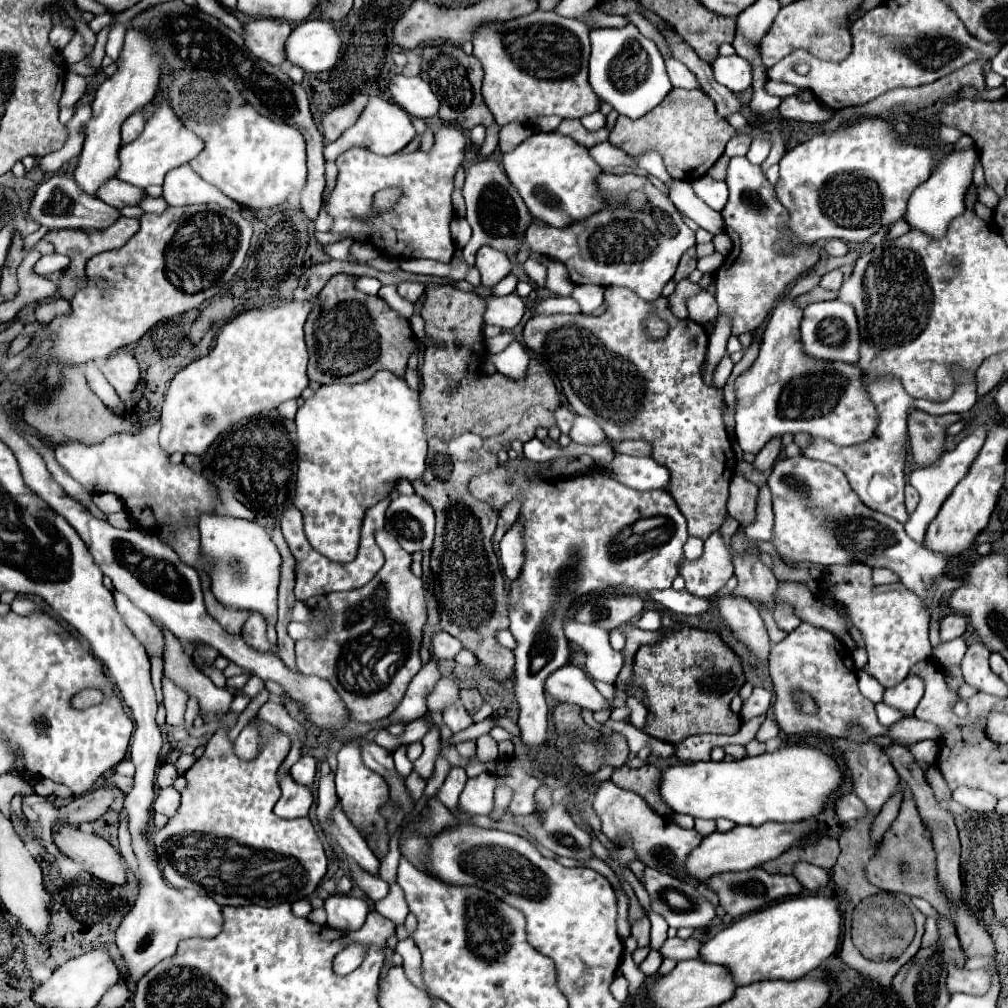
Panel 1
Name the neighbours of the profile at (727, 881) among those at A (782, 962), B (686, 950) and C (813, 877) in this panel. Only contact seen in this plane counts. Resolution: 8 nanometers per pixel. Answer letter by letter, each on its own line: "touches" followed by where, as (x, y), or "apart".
A: touches (770, 905)
B: apart
C: touches (798, 881)

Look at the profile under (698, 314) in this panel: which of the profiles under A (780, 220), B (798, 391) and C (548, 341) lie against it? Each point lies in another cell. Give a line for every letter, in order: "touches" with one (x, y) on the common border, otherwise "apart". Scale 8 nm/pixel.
A: touches (716, 303)
B: apart
C: touches (695, 322)

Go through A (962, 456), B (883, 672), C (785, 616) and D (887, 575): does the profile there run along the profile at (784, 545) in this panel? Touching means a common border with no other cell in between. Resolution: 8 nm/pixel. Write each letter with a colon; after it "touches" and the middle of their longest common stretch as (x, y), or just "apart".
A: touches (910, 536)
B: touches (918, 596)
C: apart
D: touches (891, 569)

